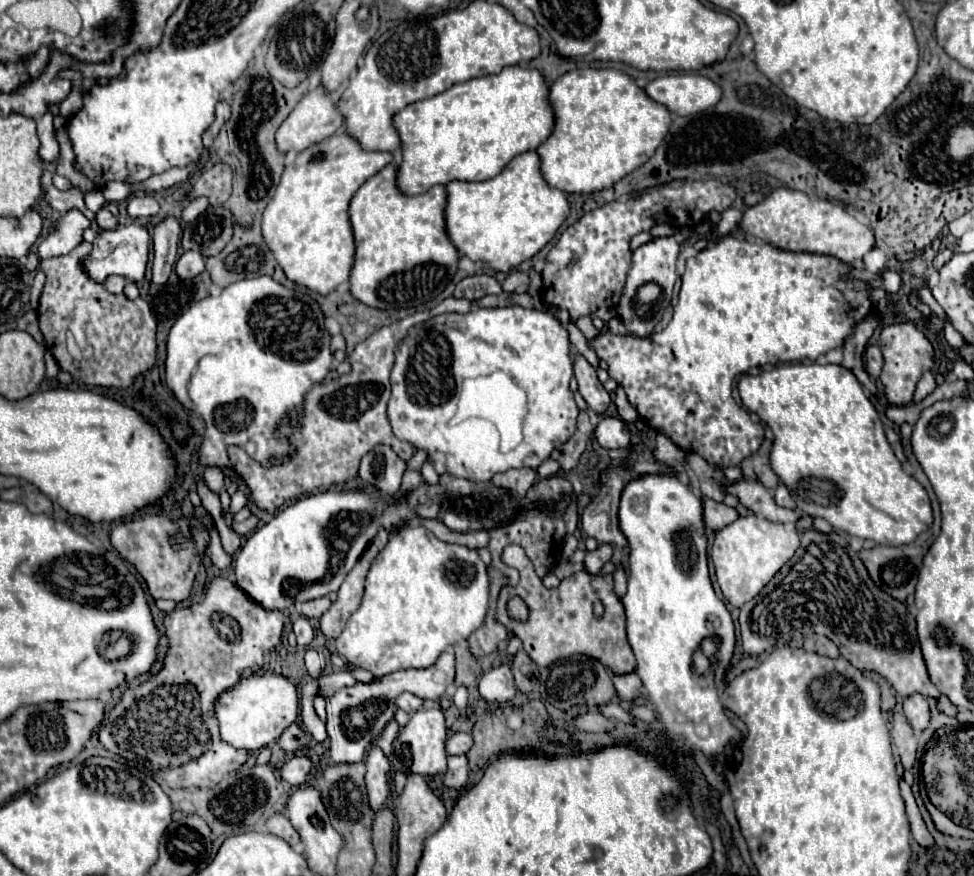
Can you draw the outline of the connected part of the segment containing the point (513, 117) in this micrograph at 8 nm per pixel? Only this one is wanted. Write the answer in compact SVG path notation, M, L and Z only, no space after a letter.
M506 66L500 74L472 78L400 110L392 124L402 140L396 186L406 196L452 180L490 180L518 154L536 150L552 132L554 112L544 80L534 68Z

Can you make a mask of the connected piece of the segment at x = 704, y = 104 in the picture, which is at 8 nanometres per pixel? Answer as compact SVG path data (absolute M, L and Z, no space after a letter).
M668 74L644 86L644 92L678 116L697 116L720 100L720 88L700 74Z

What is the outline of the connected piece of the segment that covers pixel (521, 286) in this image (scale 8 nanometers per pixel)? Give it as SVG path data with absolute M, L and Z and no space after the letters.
M512 272L502 282L502 288L510 294L524 294L528 292L528 286L530 286L530 278L526 272Z

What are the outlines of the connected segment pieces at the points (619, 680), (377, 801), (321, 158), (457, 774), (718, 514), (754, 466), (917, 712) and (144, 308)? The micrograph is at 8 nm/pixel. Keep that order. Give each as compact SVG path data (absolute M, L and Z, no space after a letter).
M608 670L608 674L610 674L610 678L612 678L614 686L616 686L616 692L618 692L618 696L622 700L630 702L632 698L638 696L638 688L642 686L642 682L634 672L630 672L630 674L614 674L614 672Z
M372 748L366 758L366 790L372 810L382 808L390 794L390 762L382 748Z
M342 130L302 150L296 156L296 160L284 168L276 194L272 202L268 202L262 214L262 234L276 262L280 264L280 268L284 270L290 282L306 286L308 290L314 290L320 296L326 296L338 284L348 280L352 260L354 260L354 238L352 238L352 228L348 222L348 202L368 178L372 178L378 170L382 170L390 162L394 162L394 156L390 152L366 152L358 146L354 138L350 138Z
M448 756L448 772L444 776L444 786L448 788L462 788L468 782L468 758L462 756Z
M702 498L702 516L704 516L704 526L710 530L720 530L726 524L734 522L738 518L736 508L724 506L722 502L714 502L710 498Z
M764 440L764 442L760 444L760 448L756 450L756 454L752 454L750 458L746 458L746 460L740 464L740 468L742 468L744 478L748 478L748 480L758 480L758 482L762 482L766 488L774 490L774 488L778 486L778 476L772 472L770 462L768 462L770 446L772 446L772 442L770 442L770 440Z
M912 694L912 696L904 698L902 710L904 710L904 716L908 718L908 722L910 722L910 726L914 728L916 734L922 732L928 726L930 704L922 694Z
M82 242L70 254L48 258L40 262L40 270L46 274L46 284L40 296L38 306L38 320L40 330L46 342L46 348L56 358L58 366L72 374L74 380L82 382L84 386L114 386L114 388L128 388L134 380L150 370L156 360L156 320L152 318L148 302L142 298L130 300L124 294L114 296L106 290L102 282L92 282L88 274L84 274L84 266L80 266L80 258L86 258L92 252L92 244Z

